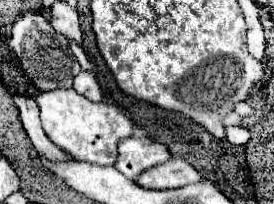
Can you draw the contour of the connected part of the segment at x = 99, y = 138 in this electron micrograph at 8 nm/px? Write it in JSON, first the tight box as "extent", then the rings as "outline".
{"extent":[36,88,132,166],"outline":[[[58,88],[40,92],[36,96],[40,106],[40,120],[46,136],[72,158],[112,166],[118,156],[118,140],[132,136],[132,122],[120,112],[118,106],[108,102],[90,102],[76,94],[74,88]]]}

